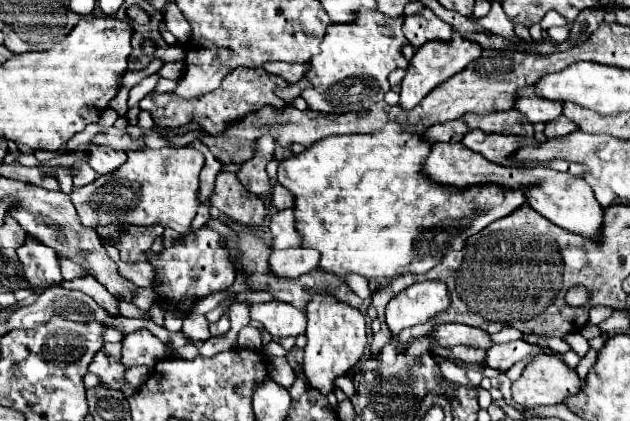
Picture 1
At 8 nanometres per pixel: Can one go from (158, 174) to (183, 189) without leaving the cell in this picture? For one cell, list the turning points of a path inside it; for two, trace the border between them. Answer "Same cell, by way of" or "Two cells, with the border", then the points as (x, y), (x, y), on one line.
Same cell, by way of (170, 180)

